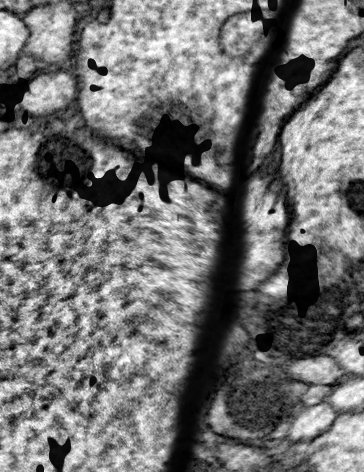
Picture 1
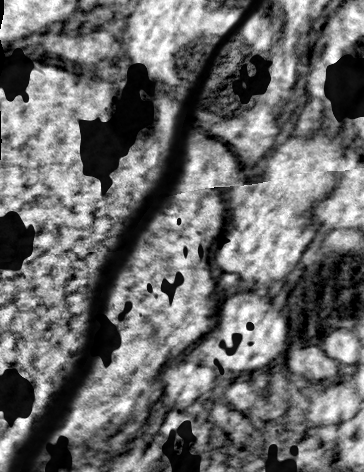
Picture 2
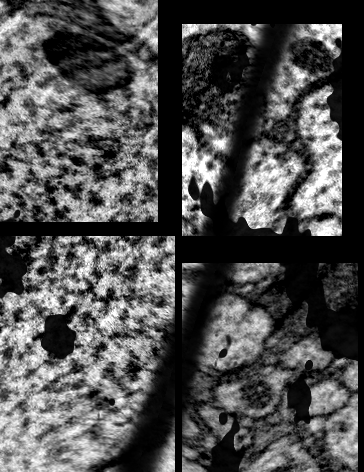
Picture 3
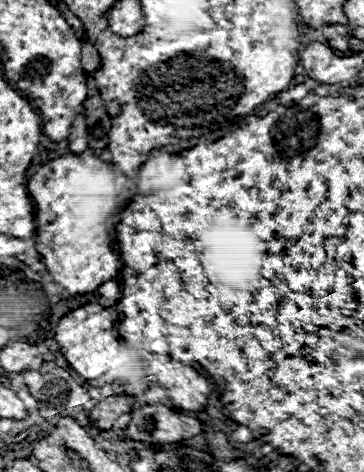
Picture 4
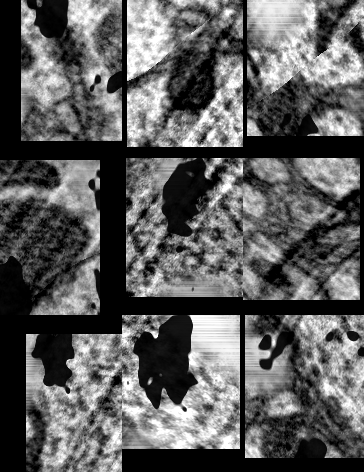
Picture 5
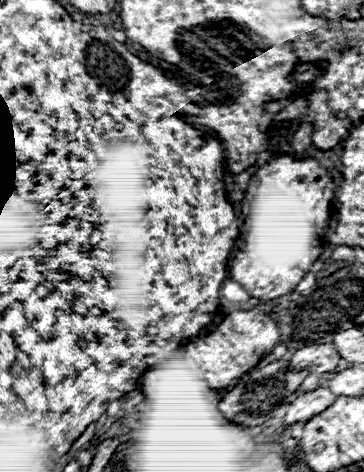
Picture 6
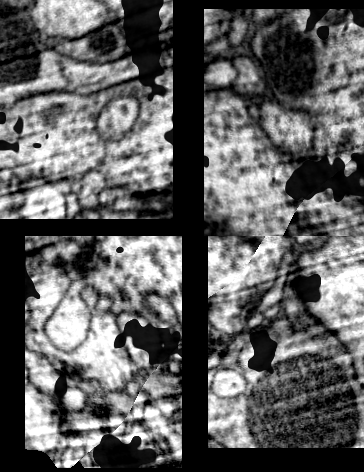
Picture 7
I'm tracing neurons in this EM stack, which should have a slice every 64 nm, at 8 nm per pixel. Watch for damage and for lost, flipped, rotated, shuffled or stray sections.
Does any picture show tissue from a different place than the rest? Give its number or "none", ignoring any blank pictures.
7

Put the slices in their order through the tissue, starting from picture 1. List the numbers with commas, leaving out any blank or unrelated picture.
1, 6, 4, 3, 2, 5

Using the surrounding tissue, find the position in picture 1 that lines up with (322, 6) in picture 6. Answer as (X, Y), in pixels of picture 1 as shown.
(242, 50)

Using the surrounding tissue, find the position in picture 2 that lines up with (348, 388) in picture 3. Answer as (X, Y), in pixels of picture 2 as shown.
(355, 397)

